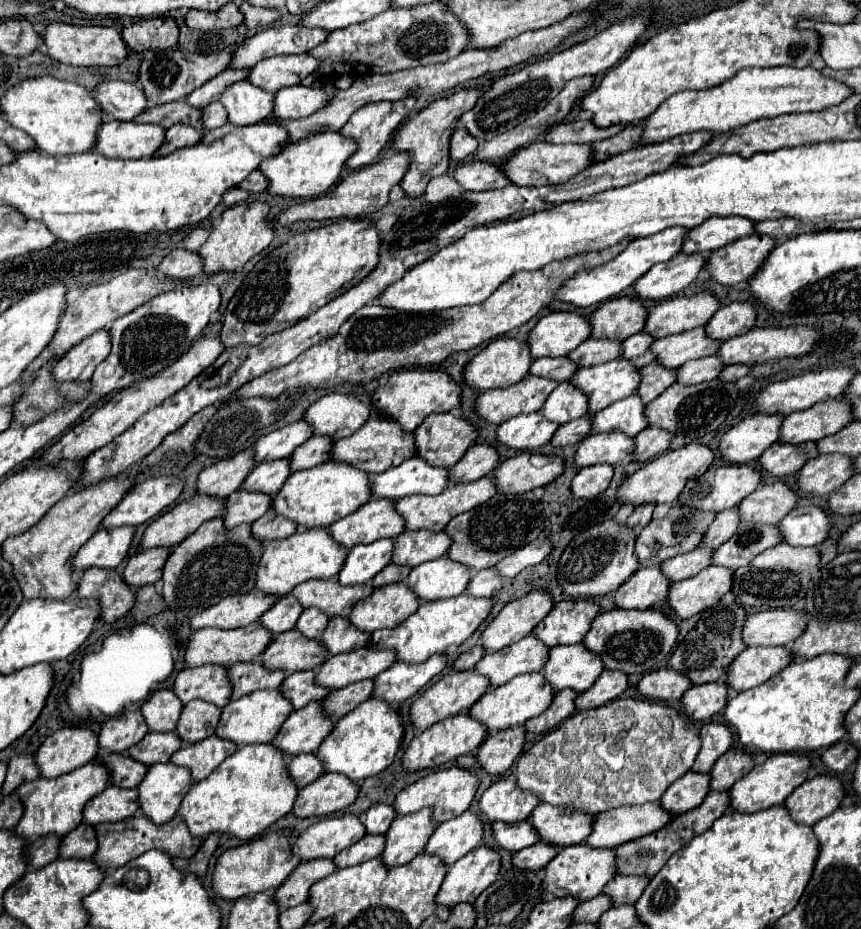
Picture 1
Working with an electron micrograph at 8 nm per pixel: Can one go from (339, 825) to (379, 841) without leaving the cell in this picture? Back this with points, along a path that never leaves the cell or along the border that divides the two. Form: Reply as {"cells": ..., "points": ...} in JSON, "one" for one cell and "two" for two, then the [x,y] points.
{"cells":"two","points":[[333,859],[337,854],[341,853],[341,850],[345,850],[345,848],[349,848],[349,846],[358,842],[366,833]]}

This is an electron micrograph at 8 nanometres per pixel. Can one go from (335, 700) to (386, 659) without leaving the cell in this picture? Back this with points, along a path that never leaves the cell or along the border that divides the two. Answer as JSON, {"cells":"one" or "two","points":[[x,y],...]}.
{"cells":"two","points":[[330,691],[338,690],[339,688],[344,688],[345,686],[348,686],[349,684],[354,684],[355,682],[361,682],[361,680],[373,679]]}

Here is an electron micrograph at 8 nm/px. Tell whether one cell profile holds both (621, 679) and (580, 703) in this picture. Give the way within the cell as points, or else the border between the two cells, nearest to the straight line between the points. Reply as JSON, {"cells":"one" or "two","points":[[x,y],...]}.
{"cells":"one","points":[[590,695]]}

